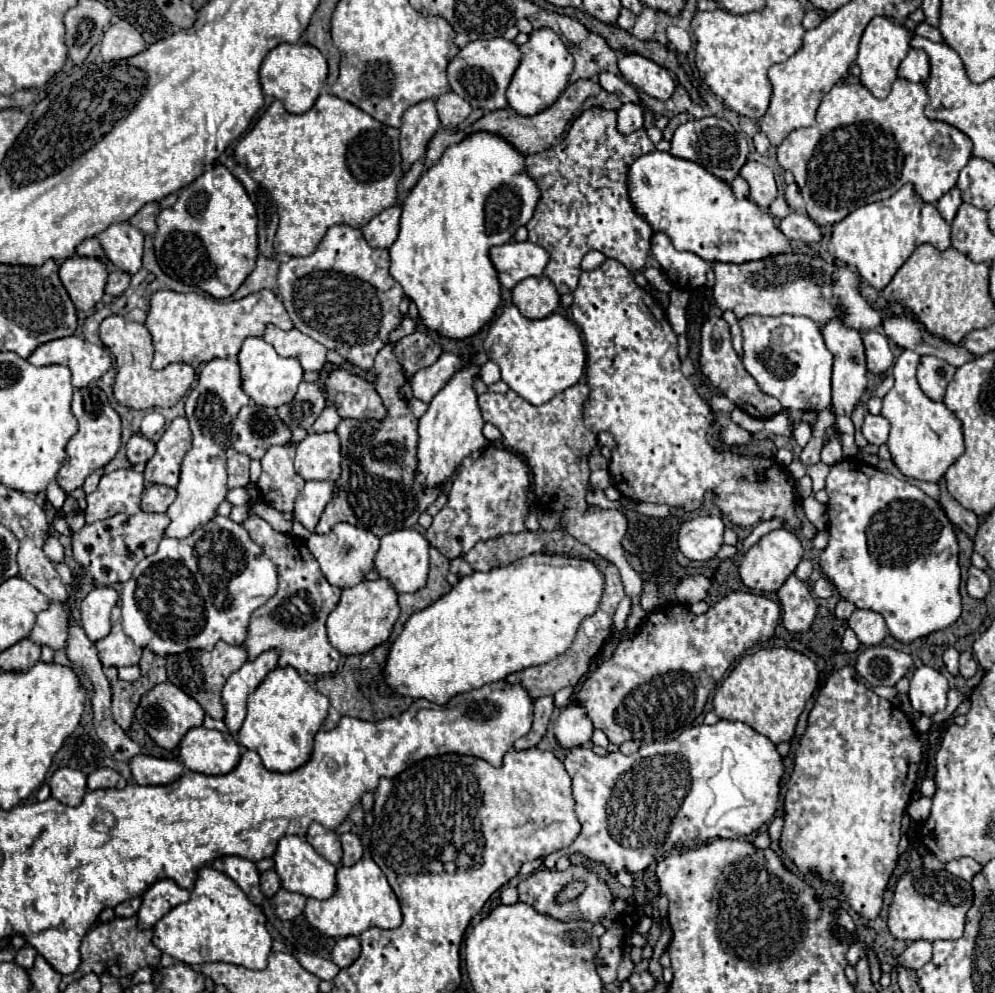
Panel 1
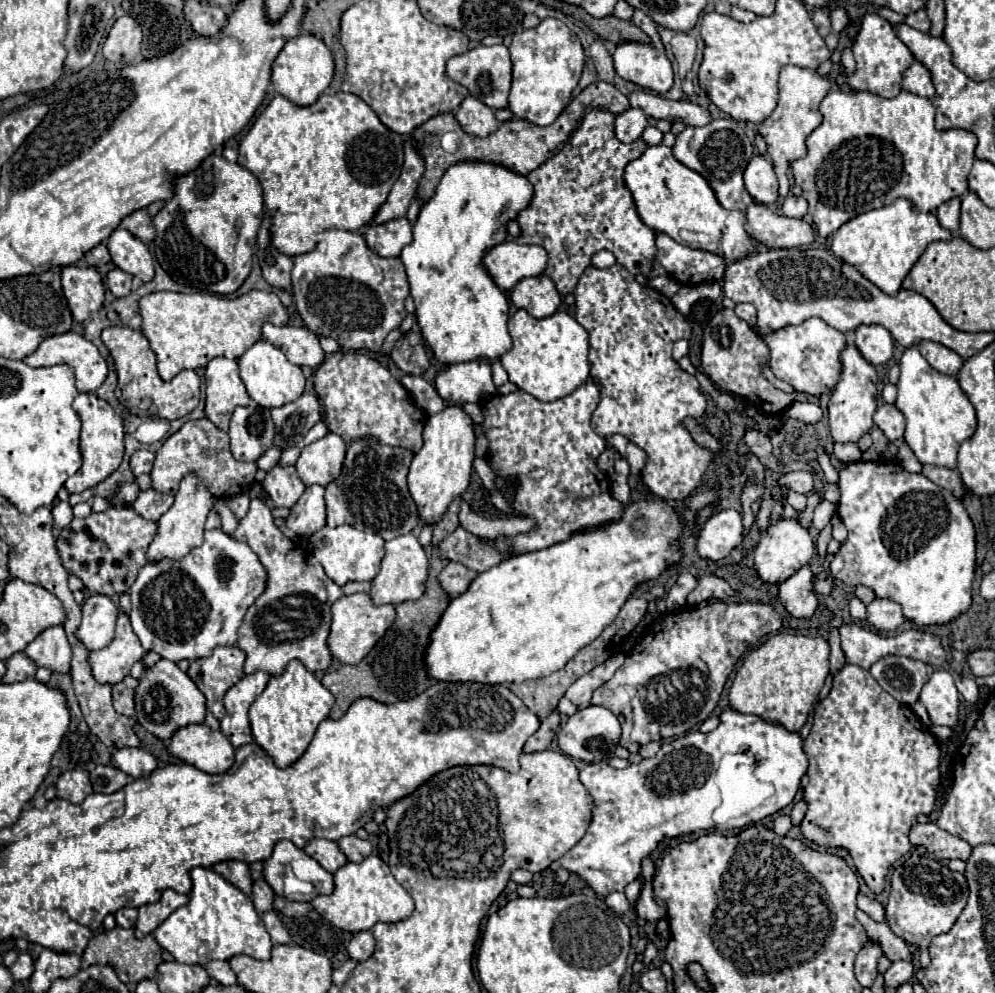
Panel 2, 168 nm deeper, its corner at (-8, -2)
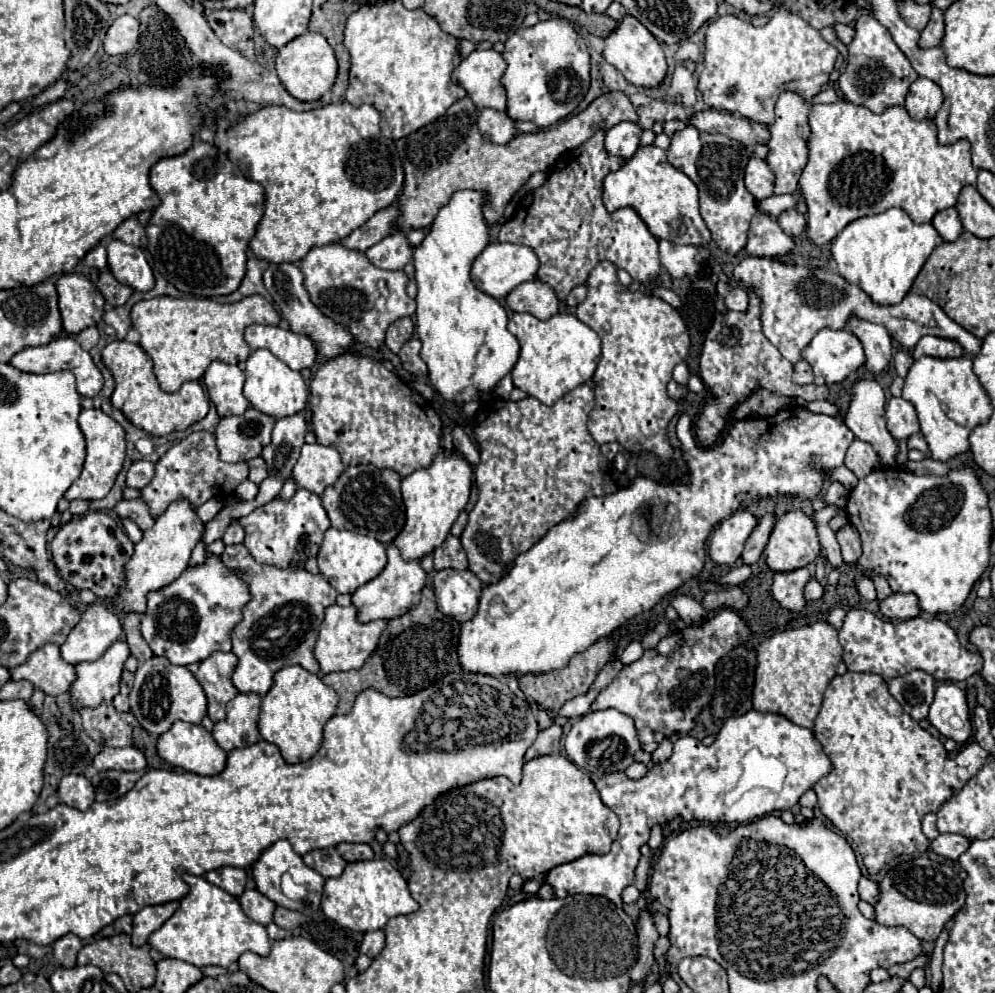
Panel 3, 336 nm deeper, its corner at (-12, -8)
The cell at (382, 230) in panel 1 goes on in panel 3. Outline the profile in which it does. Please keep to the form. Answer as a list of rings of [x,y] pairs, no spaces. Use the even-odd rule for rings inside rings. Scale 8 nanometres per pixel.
[[[397,230],[381,242],[377,242],[375,246],[371,246],[365,254],[371,260],[371,264],[383,270],[403,270],[405,264],[409,264],[413,258],[413,246],[409,244],[405,232]]]

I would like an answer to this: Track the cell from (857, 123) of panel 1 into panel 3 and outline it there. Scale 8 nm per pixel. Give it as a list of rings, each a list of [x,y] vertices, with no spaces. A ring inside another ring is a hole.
[[[839,100],[839,102],[833,102],[833,104],[813,104],[811,106],[811,118],[809,118],[809,124],[811,124],[811,140],[809,140],[809,162],[807,166],[803,168],[803,174],[801,174],[801,180],[799,180],[799,186],[803,190],[803,196],[805,196],[805,202],[807,202],[807,236],[815,242],[815,244],[829,244],[849,222],[857,220],[857,218],[863,218],[863,216],[873,216],[873,214],[879,214],[879,212],[885,212],[893,206],[897,208],[903,208],[913,222],[921,224],[921,222],[931,222],[931,218],[941,212],[941,210],[947,210],[951,206],[957,204],[957,198],[959,198],[959,192],[965,188],[965,186],[973,186],[977,182],[977,170],[973,170],[973,164],[971,164],[971,146],[967,140],[959,140],[955,144],[949,144],[949,146],[943,146],[937,142],[937,126],[933,120],[925,118],[925,120],[913,120],[909,116],[909,112],[905,110],[905,106],[891,106],[887,108],[883,114],[873,114],[871,110],[867,110],[865,106],[855,106],[847,100]]]

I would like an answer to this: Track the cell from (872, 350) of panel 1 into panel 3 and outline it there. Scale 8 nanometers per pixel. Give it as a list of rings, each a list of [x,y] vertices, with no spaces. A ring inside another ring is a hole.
[[[851,320],[847,324],[847,330],[853,332],[865,350],[865,366],[871,372],[881,372],[893,358],[891,354],[891,336],[885,326],[873,324],[873,322],[863,322],[863,320]]]

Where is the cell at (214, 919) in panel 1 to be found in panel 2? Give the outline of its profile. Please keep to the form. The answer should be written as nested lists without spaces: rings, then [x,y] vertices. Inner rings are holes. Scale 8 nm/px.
[[[193,868],[189,876],[193,882],[189,902],[177,908],[153,930],[159,946],[165,948],[177,962],[185,964],[205,966],[211,960],[229,960],[235,954],[249,954],[257,960],[269,960],[273,944],[251,904],[251,898],[211,868]]]

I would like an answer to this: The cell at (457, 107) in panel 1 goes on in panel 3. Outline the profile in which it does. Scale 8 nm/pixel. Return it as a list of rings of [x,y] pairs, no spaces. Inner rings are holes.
[[[485,108],[479,112],[477,128],[481,136],[493,144],[507,144],[517,134],[513,120],[505,112],[497,112],[493,108]]]

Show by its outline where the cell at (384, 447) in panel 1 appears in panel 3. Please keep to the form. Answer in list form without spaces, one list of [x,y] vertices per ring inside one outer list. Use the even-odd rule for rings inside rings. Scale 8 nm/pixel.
[[[373,464],[349,466],[339,476],[339,480],[327,486],[327,490],[321,494],[323,506],[331,520],[331,528],[373,536],[383,544],[393,542],[405,526],[405,504],[399,488],[401,480],[403,478],[397,472],[381,470]]]

